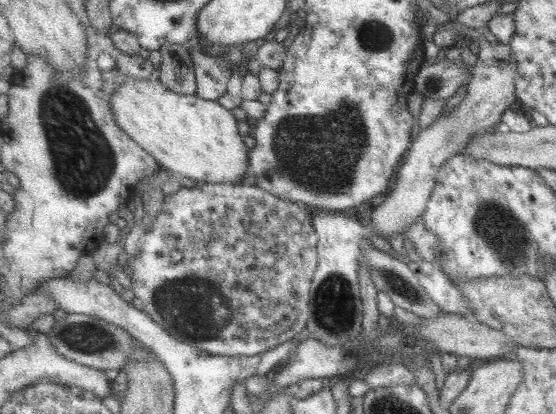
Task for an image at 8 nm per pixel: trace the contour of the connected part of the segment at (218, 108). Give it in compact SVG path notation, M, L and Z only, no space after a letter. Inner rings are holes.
M130 79L116 89L112 97L114 114L118 124L161 163L163 168L175 174L192 178L202 183L238 183L250 174L250 151L244 144L244 136L238 132L238 118L218 100L206 100L197 94L178 94L166 87L161 79Z

